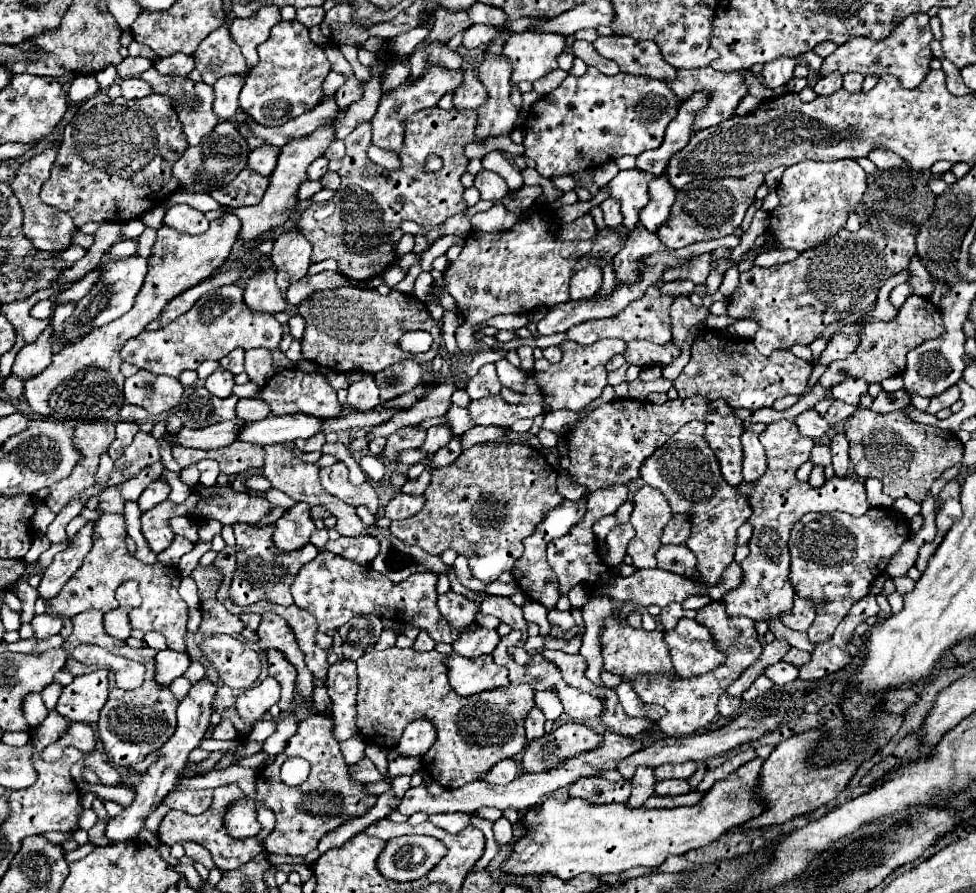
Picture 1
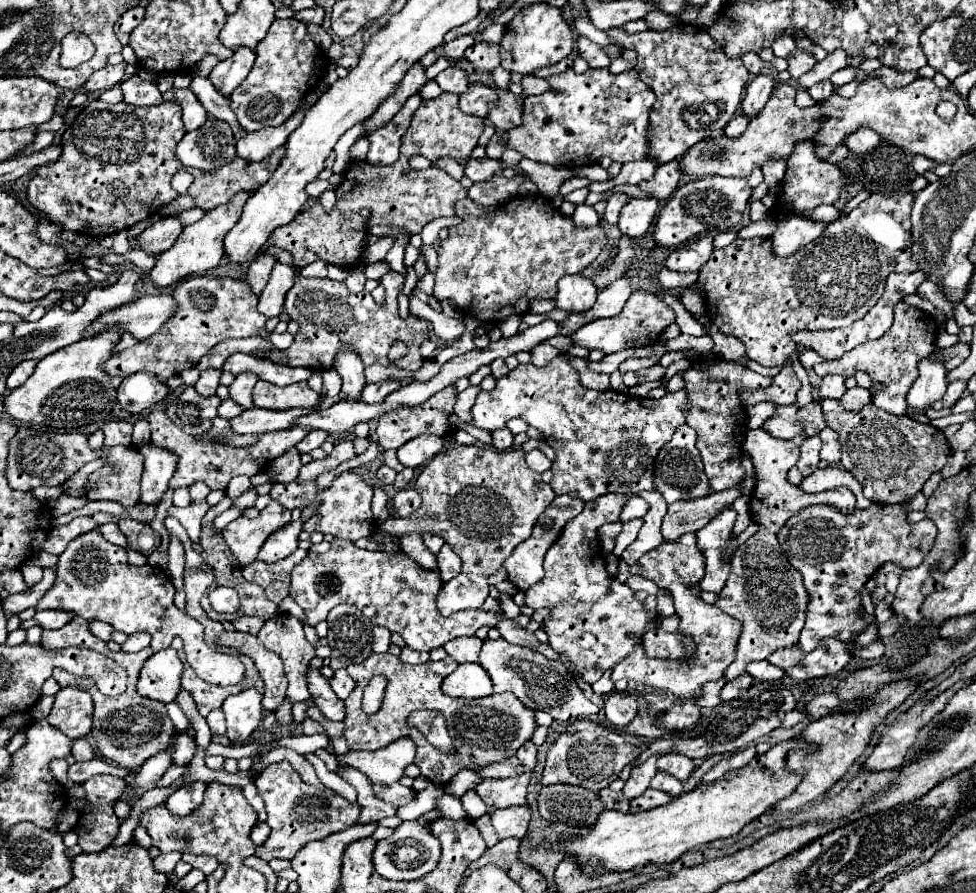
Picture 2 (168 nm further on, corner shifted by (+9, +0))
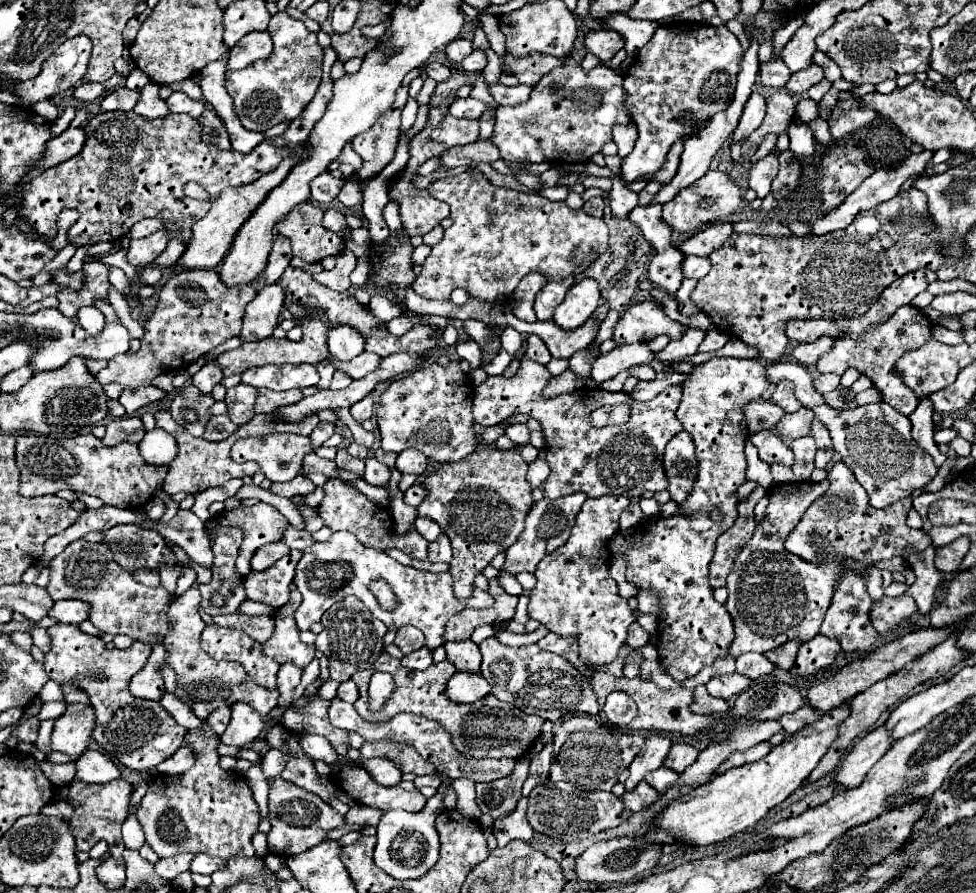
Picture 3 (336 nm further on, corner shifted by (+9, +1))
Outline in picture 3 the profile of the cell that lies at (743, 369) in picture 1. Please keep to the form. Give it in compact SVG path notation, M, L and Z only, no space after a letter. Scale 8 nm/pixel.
M779 382L771 400L777 406L781 406L785 412L797 412L803 406L793 394L793 382Z

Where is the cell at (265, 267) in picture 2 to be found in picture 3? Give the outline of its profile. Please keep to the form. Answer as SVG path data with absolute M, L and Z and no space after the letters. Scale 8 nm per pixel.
M277 234L275 242L273 242L273 250L271 250L271 256L269 256L269 262L265 266L265 280L267 284L275 284L281 274L285 272L285 268L289 266L293 254L291 254L291 244L289 244L289 238L287 236L281 236Z

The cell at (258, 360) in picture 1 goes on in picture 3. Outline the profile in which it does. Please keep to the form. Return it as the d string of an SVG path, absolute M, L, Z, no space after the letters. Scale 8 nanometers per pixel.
M239 384L227 390L227 396L225 396L227 416L233 424L237 426L247 424L255 416L255 410L253 410L255 396L257 396L257 388L245 386L245 384Z

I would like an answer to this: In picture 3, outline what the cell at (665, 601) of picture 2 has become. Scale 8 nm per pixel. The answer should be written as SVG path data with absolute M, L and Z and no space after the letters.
M639 590L637 594L637 602L639 602L639 610L645 614L659 614L659 606L657 606L657 596L649 594L645 590Z

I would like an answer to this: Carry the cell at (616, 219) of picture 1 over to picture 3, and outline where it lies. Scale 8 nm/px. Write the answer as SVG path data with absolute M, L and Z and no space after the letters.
M619 178L613 180L613 188L609 192L609 208L615 218L627 218L629 212L639 204L639 196L631 192Z

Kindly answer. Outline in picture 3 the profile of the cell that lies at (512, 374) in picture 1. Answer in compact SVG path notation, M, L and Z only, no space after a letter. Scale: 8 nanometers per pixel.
M501 348L501 350L491 358L491 360L493 360L493 362L491 362L491 364L487 362L487 364L483 366L483 370L485 370L489 376L495 376L495 374L501 374L501 372L509 366L509 362L511 362L513 358L511 358L511 356Z

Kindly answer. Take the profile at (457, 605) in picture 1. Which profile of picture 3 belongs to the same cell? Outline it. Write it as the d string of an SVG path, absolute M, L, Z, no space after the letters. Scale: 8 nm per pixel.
M479 448L469 458L453 464L441 464L439 470L423 480L429 496L417 512L433 518L453 544L453 588L457 598L473 592L475 576L497 556L509 548L523 530L525 516L533 506L531 486L525 480L527 464L517 450Z

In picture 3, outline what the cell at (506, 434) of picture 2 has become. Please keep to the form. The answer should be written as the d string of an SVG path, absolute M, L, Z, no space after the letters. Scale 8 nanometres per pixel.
M513 424L513 426L507 428L507 436L509 436L515 444L525 446L525 444L529 442L529 428L527 428L527 424Z

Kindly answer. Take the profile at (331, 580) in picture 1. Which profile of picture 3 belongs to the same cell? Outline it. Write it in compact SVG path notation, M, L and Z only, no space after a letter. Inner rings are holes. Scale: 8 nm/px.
M335 532L335 534L331 534L331 538L327 542L317 542L313 546L305 548L303 558L297 564L295 584L297 584L297 590L303 594L303 602L295 612L299 630L309 630L311 624L321 620L321 616L325 614L325 610L331 608L331 604L353 594L373 612L375 618L385 622L387 628L401 628L407 624L419 628L425 634L425 646L429 650L435 650L437 646L443 644L441 634L445 630L447 620L453 614L457 614L459 610L465 610L465 608L493 606L493 598L489 596L489 592L473 588L473 594L469 598L459 600L453 594L453 582L451 582L449 572L433 574L433 572L421 572L415 568L401 566L397 560L389 558L383 550L373 550L373 548L363 546L349 532ZM375 578L385 580L393 588L397 602L399 602L397 610L385 612L377 606L377 600L369 590L369 582Z

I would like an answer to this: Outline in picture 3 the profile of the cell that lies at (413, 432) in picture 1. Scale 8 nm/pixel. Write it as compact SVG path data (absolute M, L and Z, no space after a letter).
M449 362L447 366L429 364L401 380L393 380L377 402L377 426L383 450L399 454L405 448L415 448L441 464L467 458L481 444L471 414L473 398L473 380L461 372L459 362Z

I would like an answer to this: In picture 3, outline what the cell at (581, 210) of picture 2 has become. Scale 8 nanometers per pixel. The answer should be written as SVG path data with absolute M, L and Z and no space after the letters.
M591 198L585 202L583 210L595 218L603 218L603 208L605 208L605 200L603 198Z

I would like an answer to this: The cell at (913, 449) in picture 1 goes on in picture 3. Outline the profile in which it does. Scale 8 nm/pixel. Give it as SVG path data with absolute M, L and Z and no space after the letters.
M775 362L767 364L765 370L767 380L773 384L791 380L795 384L797 400L801 400L803 406L811 408L815 416L825 422L827 430L831 432L835 452L853 470L853 474L857 474L857 480L861 482L861 486L865 486L873 508L891 506L893 502L911 496L915 490L923 488L935 478L937 468L933 464L933 458L929 458L929 454L925 454L925 450L921 450L913 442L909 418L889 408L885 402L859 406L855 410L833 410L825 404L823 396L813 390L813 378L803 366L791 362Z

